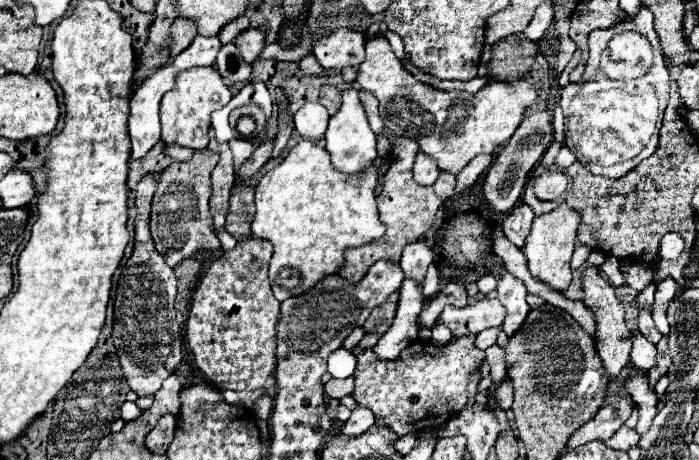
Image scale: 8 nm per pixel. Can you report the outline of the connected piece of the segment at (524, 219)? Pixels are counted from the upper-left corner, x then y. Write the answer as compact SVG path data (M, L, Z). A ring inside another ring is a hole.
M518 204L514 206L502 220L502 230L504 234L508 236L508 240L512 240L518 248L524 246L524 240L530 232L530 226L532 226L532 220L534 220L534 212L530 206L526 204Z

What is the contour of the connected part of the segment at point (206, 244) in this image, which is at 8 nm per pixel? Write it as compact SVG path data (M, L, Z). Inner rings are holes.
M196 150L192 160L174 162L168 170L162 172L154 198L152 198L152 214L150 214L150 232L154 238L156 250L164 256L166 264L174 268L182 260L190 258L198 250L212 248L216 240L216 230L212 222L212 214L208 208L210 200L210 172L216 166L218 156L214 152Z

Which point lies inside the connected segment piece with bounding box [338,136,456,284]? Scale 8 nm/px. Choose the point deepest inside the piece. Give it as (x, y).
(408, 209)

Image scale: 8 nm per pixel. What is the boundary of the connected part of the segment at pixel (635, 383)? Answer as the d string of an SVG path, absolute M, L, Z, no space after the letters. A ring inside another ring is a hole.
M630 368L628 376L624 378L624 388L626 392L632 396L632 400L638 406L638 426L636 432L642 436L648 432L648 428L652 426L652 420L656 416L656 402L658 396L652 390L650 382L648 382L648 374L644 374L638 368Z

